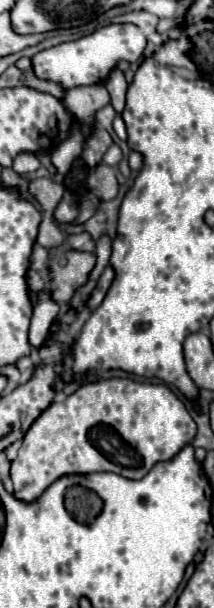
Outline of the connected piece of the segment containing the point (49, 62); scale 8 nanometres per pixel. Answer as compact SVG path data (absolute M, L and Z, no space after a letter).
M110 24L76 42L66 42L66 44L54 46L50 50L38 52L32 58L32 64L34 64L34 74L38 78L58 82L64 88L74 88L74 86L82 86L82 84L102 84L108 78L110 70L118 64L118 60L136 62L142 56L144 48L146 48L146 36L138 26Z

